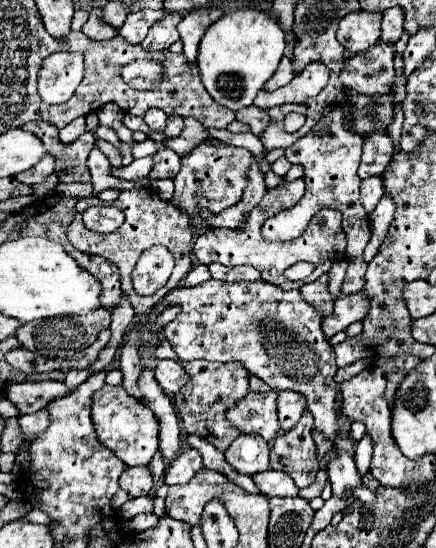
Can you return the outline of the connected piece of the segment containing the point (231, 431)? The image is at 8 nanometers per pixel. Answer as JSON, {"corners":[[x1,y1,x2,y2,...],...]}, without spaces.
{"corners":[[189,361,183,363,189,373,189,383,179,391,181,399,175,395,173,403,183,421,183,429,187,433,201,433,217,451,225,451,235,437,239,437,239,429,233,427,225,419,225,411,237,405,249,391,247,385,247,369,241,369,237,363,215,363,215,361]]}

